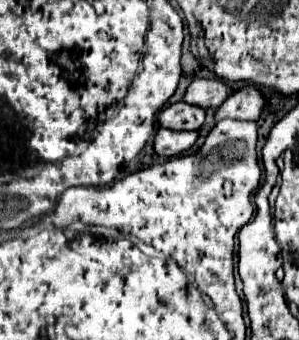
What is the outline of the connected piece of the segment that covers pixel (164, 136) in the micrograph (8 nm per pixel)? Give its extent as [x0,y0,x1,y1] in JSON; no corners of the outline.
[153,129,197,157]

